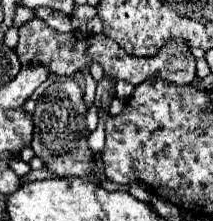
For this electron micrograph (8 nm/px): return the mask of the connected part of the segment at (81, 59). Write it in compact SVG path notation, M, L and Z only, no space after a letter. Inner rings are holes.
M34 17L30 23L20 27L20 41L16 47L16 55L24 67L46 65L50 69L50 73L66 75L66 77L74 75L82 67L88 67L92 63L100 63L108 77L122 79L134 87L152 79L152 77L164 79L164 81L180 87L180 85L190 85L196 77L196 59L190 53L188 43L184 43L184 41L168 41L168 45L164 45L156 53L156 57L132 57L124 49L120 49L120 45L116 45L104 33L88 37L86 41L78 41L74 37L74 33L58 33L38 17Z

